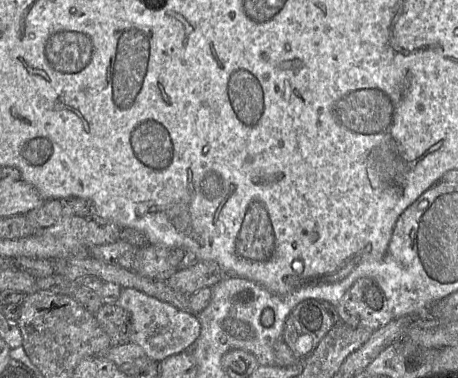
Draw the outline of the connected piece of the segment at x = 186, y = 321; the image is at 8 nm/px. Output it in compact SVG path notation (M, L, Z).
M122 288L117 305L131 317L131 342L138 344L155 362L188 350L198 339L201 324L197 315L187 313L135 288Z

